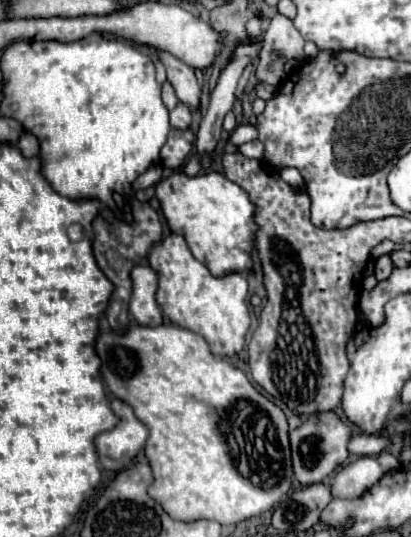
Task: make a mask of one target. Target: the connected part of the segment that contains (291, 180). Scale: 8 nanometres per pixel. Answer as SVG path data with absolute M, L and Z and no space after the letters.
M279 167L277 173L289 185L303 185L303 177L301 177L301 173L295 167Z

